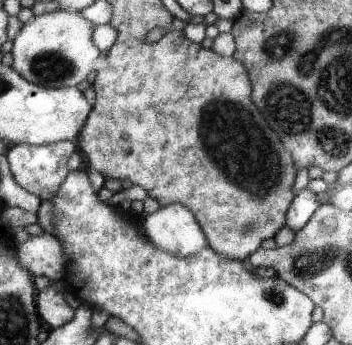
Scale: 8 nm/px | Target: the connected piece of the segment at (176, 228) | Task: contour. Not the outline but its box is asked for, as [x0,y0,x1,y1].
[143,203,211,259]

